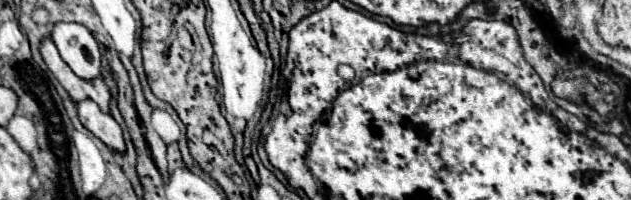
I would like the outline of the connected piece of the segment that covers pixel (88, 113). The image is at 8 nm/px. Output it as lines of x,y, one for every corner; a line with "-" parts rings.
83,100
77,104
79,110
79,120
81,124
93,132
101,142
105,142
111,150
123,154
125,152
125,142
123,142
123,132
121,126
113,120
113,116
103,114
99,106
93,100

